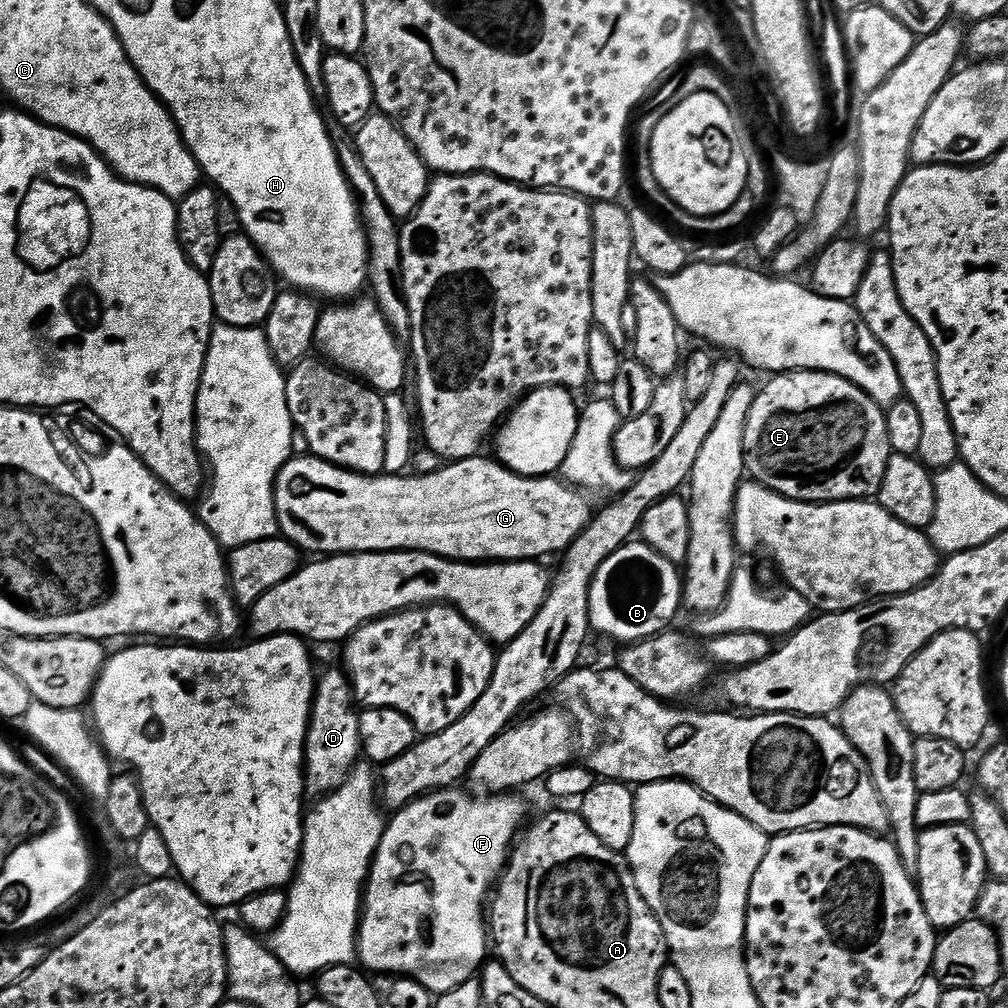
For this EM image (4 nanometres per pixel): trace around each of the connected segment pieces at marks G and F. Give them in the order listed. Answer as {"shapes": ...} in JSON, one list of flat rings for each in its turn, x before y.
{"shapes":[[[311,454,297,455,286,462,276,479,276,523,278,532,283,539,295,544,297,548,316,554,343,554,346,552,429,552,435,556,444,556,447,560,463,560,465,562,515,562,517,560,539,561,540,556,552,556,567,550,578,539,583,530,592,521,594,508,588,505,583,491,569,486,560,478,541,478,538,476,519,476,504,467,499,460,477,454,445,463,444,468,437,472,428,472,425,476,408,476,409,474,381,474,378,476,363,476,360,472,351,472,348,468,340,468,325,460,319,460]],[[437,788,427,796,412,800,393,815,396,816,393,820,387,821,364,884,356,938,359,963,369,973,410,974,411,979,419,980,433,994,462,986,485,963,484,955,490,952,486,901,510,859,510,849,524,820,524,804,518,795,488,794,480,798,484,800,471,800,461,788]]]}

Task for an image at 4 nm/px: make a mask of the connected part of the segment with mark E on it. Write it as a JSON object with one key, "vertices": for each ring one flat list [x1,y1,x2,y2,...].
{"vertices":[[785,372,771,377,772,380,756,393,754,406,750,406,750,418,746,422,746,438,744,439,744,466,747,475,757,484,763,484,772,492,785,496,788,500,801,500,803,504,826,504,838,500,863,500,879,493,888,460,893,456,890,446,890,434,886,426,886,412,881,405,874,403,858,386,854,386,846,378,835,376,829,372]]}

